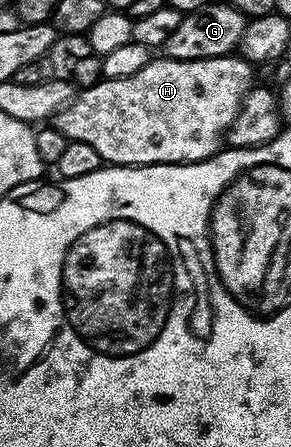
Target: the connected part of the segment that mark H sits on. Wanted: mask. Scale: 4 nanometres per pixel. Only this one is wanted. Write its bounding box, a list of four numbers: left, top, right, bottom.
[54,54,254,166]

